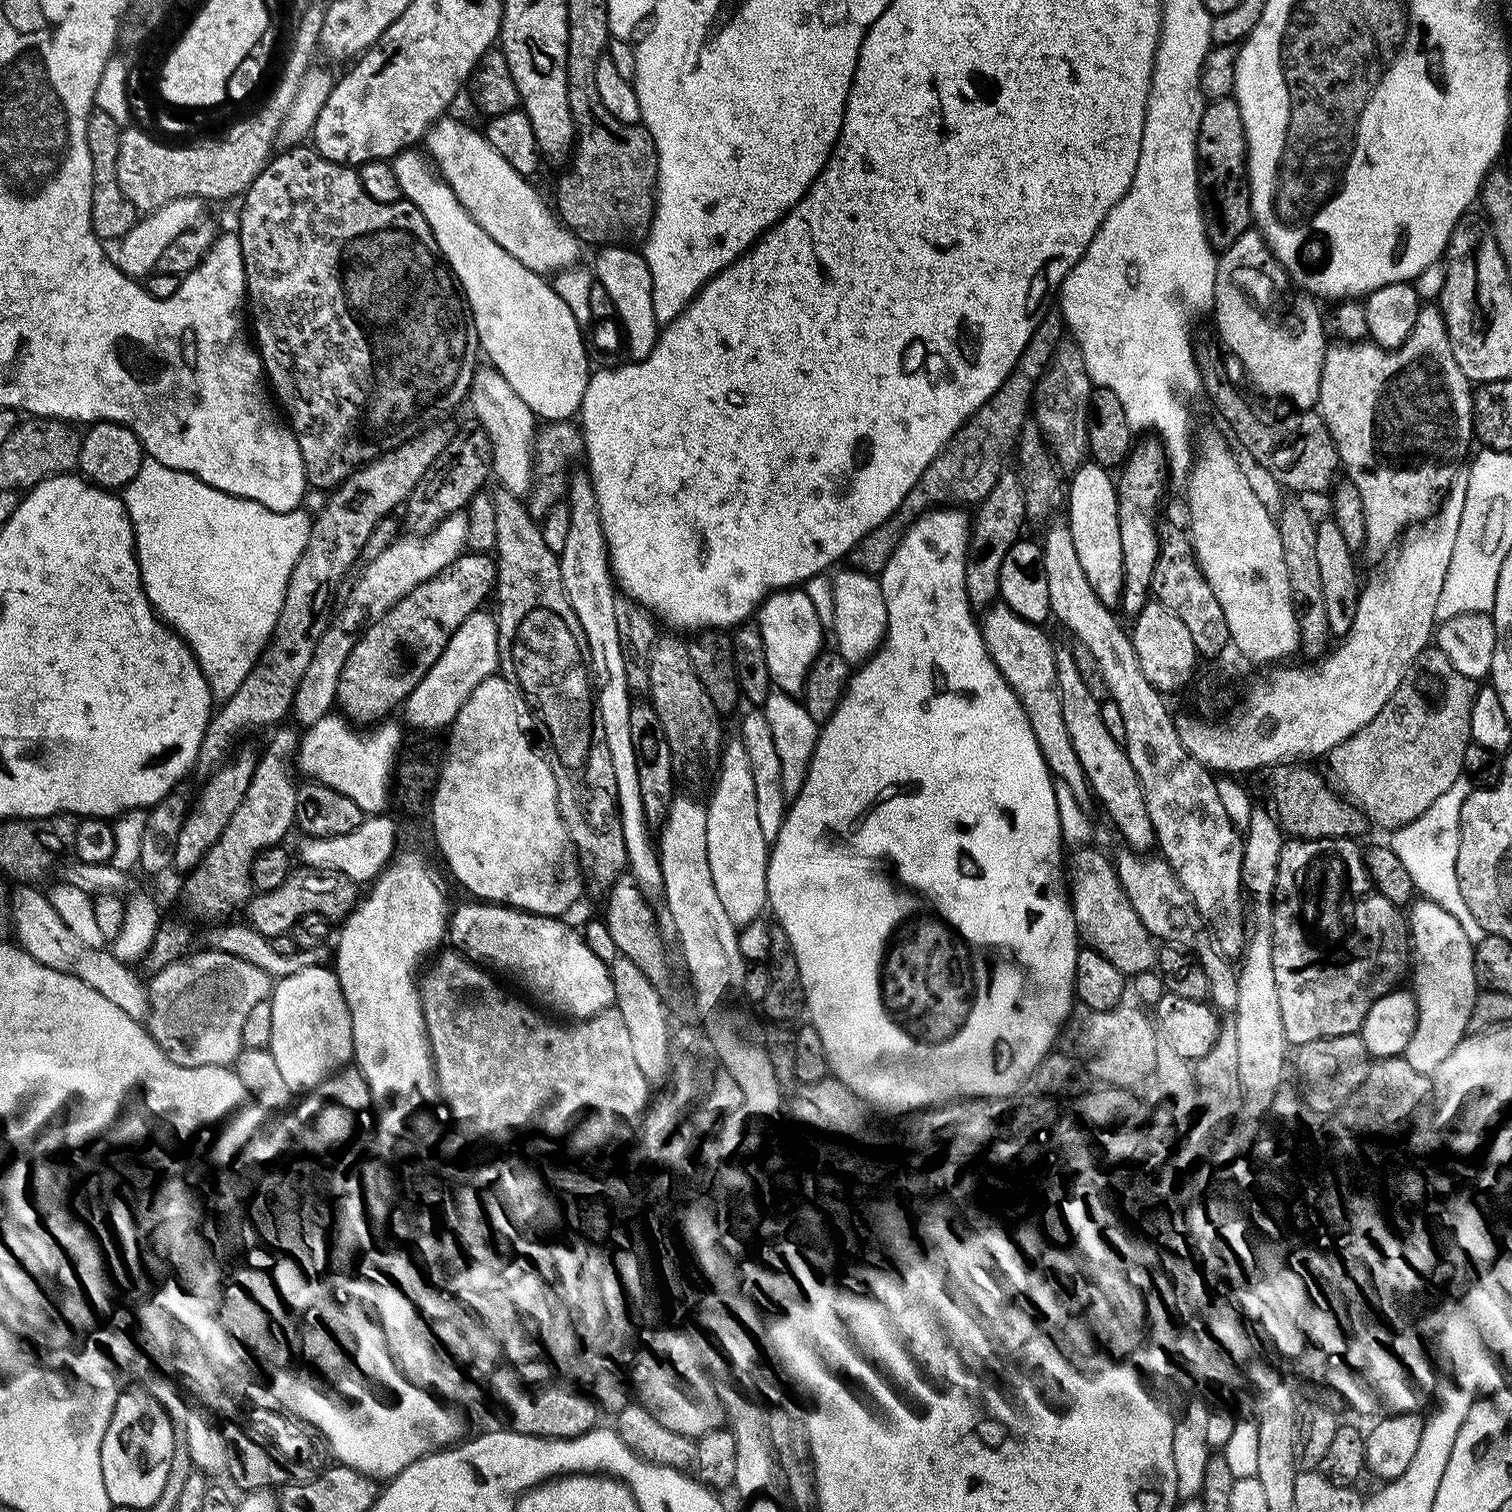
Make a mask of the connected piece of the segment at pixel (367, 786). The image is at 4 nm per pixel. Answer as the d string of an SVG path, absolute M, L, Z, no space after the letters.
M329 714L318 718L314 726L303 729L300 747L296 750L294 764L305 772L309 781L325 784L346 798L354 798L366 814L380 814L390 804L390 793L394 788L394 769L400 752L399 723L380 722L369 727L363 736L343 715Z

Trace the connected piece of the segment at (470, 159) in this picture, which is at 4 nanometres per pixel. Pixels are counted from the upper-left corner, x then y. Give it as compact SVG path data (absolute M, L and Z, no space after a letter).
M448 119L437 120L429 128L422 144L423 147L428 147L428 152L436 163L435 171L439 173L444 183L449 184L454 190L458 202L462 202L462 206L474 218L474 222L478 222L478 226L482 226L482 230L486 230L486 234L490 234L490 238L494 238L494 242L498 242L502 250L514 254L514 258L518 258L518 262L522 262L522 266L526 266L532 272L555 274L573 267L579 261L576 259L580 256L580 248L582 249L581 241L564 227L557 213L549 205L549 209L544 205L543 198L528 185L531 183L520 176L518 170L514 170L514 166L510 166L510 162L506 162L506 158L502 158L498 150L494 150L494 146L490 146L483 131L476 129L475 132L474 129L467 128L456 120Z

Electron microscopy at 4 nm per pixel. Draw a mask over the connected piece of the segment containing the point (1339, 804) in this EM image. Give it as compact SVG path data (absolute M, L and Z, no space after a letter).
M1282 764L1271 769L1272 775L1272 804L1274 815L1280 822L1280 827L1289 837L1302 840L1317 840L1323 836L1334 836L1337 838L1356 838L1359 832L1366 828L1363 812L1354 804L1341 798L1326 783L1325 777L1320 776L1312 768L1300 768L1304 766L1293 766Z

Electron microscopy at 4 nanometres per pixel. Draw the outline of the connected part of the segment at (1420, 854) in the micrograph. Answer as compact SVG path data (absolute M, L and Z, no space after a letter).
M1460 775L1445 792L1434 801L1434 806L1426 810L1414 822L1395 829L1391 833L1390 846L1398 859L1410 870L1410 878L1414 878L1414 886L1417 893L1425 900L1433 900L1442 910L1446 910L1451 917L1458 920L1463 933L1472 945L1478 945L1486 937L1484 927L1470 914L1470 906L1466 906L1462 898L1462 890L1458 890L1458 874L1456 863L1458 862L1458 838L1460 837L1460 819L1462 818L1462 802L1474 791L1474 784L1467 775Z

